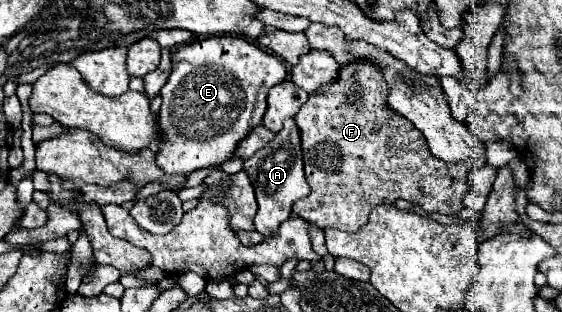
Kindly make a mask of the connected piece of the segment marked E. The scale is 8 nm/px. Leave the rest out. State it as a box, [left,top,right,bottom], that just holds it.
[156,37,286,175]

